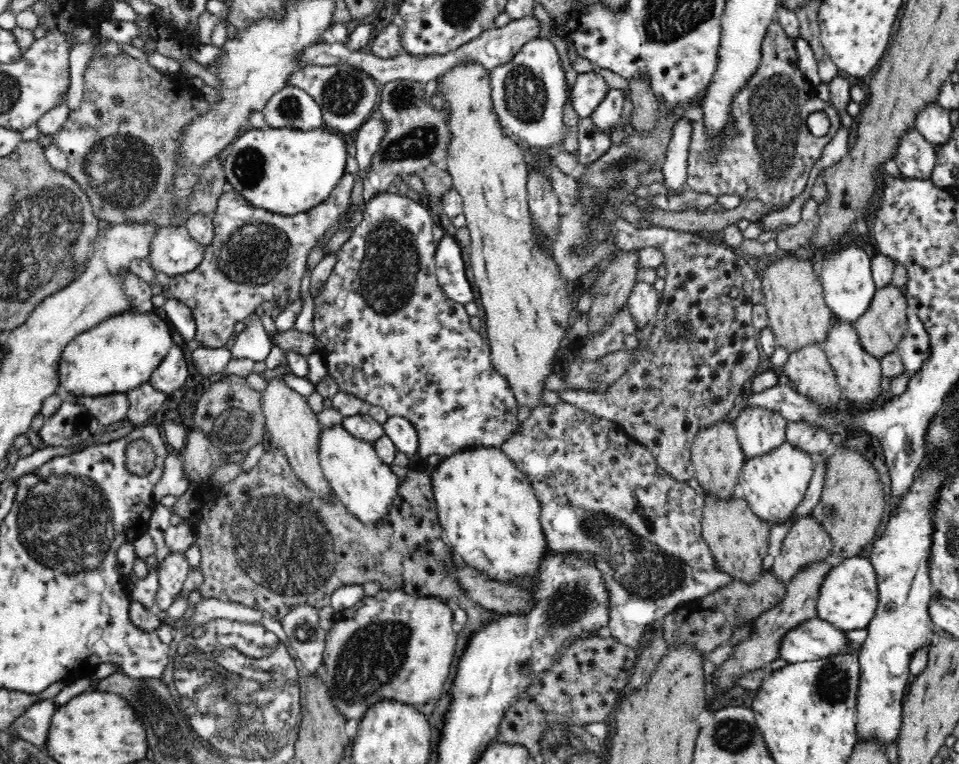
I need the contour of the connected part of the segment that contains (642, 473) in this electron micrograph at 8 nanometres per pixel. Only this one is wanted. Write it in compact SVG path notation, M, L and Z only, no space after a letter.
M559 402L554 406L536 405L531 410L530 415L517 424L516 430L513 430L508 435L508 438L503 440L500 447L513 460L516 467L521 468L538 498L541 508L540 526L542 526L542 531L544 531L548 548L560 553L576 551L578 555L580 553L594 553L596 567L604 573L604 583L607 584L609 592L611 592L609 635L617 638L625 645L638 650L638 643L640 643L646 630L659 623L669 612L721 590L733 581L734 578L732 578L730 573L718 567L708 543L703 539L701 530L704 506L703 495L696 494L690 488L688 482L675 480L664 468L658 466L651 451L633 437L630 437L617 423L600 418L566 402Z

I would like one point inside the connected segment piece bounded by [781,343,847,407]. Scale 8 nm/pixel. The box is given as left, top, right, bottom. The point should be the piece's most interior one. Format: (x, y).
(809, 370)

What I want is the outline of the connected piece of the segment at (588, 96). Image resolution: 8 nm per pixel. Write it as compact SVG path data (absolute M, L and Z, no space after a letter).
M597 71L578 73L571 90L572 106L578 118L584 119L594 112L594 108L607 93L606 80Z

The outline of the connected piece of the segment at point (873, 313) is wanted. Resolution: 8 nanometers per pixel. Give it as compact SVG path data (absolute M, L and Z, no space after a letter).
M889 285L877 288L868 308L861 314L861 317L854 323L862 346L872 353L877 359L884 358L886 354L894 352L896 345L907 331L908 303L905 288L896 285Z

